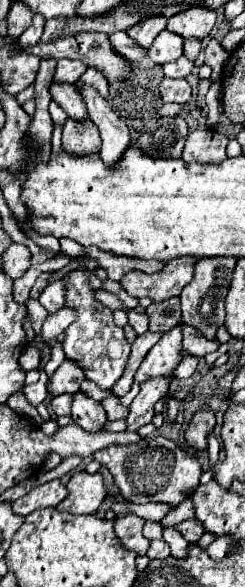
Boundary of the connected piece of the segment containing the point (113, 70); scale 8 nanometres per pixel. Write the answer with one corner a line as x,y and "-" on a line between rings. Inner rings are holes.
81,32
81,34
71,34
71,36
59,36
53,42
37,44
33,48
25,48
25,52
35,54
39,58
81,60
87,66
101,70
109,82
113,82
117,78
125,78
131,72
125,58
117,56
109,48
109,36
107,34

